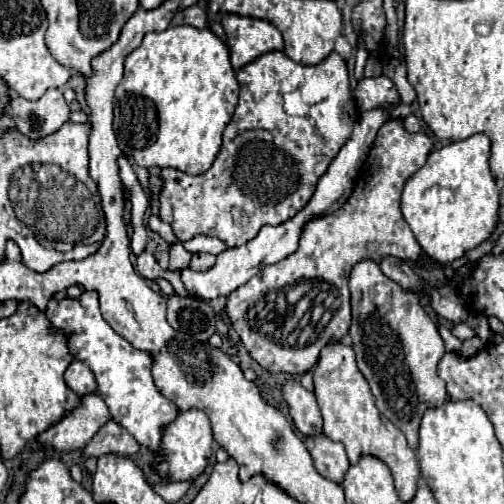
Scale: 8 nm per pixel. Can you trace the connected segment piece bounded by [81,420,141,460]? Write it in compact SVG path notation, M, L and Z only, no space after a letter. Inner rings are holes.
M109 420L99 434L95 434L95 438L81 450L81 458L87 460L89 456L103 456L103 454L121 454L121 456L131 456L137 454L141 450L141 444L117 422Z

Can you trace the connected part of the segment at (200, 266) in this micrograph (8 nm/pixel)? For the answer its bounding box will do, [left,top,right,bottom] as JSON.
[189,252,215,272]

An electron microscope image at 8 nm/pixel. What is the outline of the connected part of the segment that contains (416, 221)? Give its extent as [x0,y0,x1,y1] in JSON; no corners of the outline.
[401,132,499,262]

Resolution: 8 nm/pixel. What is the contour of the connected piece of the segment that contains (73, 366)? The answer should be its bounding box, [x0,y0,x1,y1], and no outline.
[65,360,97,396]

